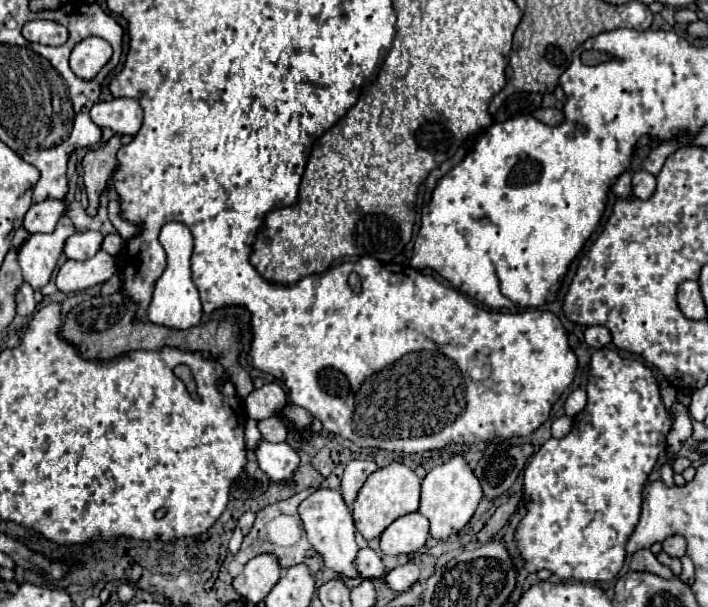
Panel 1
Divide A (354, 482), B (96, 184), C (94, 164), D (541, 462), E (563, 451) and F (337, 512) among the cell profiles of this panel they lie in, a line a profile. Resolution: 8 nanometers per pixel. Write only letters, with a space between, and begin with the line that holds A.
A
B C
D E
F

